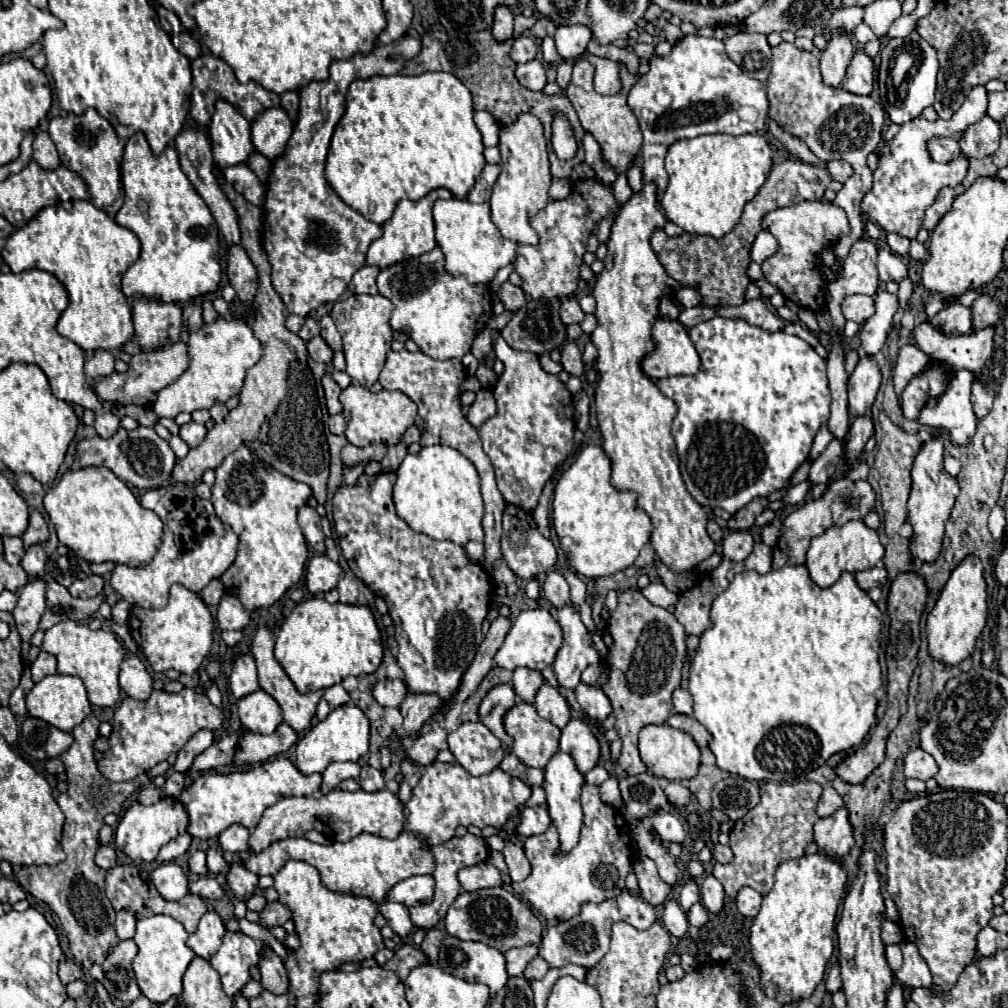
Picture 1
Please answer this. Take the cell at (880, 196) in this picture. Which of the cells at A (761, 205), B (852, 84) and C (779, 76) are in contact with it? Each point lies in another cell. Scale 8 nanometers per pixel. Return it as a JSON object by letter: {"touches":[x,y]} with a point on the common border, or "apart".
{"A":"apart","B":"apart","C":{"touches":[866,192]}}

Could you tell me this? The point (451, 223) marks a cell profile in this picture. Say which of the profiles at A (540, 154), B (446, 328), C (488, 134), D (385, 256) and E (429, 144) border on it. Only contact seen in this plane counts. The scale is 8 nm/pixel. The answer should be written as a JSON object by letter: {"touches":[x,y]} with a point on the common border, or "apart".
{"A":{"touches":[497,226]},"B":{"touches":[459,275]},"C":"apart","D":{"touches":[433,221]},"E":{"touches":[460,198]}}

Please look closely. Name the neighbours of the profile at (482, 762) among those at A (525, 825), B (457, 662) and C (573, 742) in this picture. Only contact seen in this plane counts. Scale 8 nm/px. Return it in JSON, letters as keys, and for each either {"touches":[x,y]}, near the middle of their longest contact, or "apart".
{"A":"apart","B":"apart","C":"apart"}

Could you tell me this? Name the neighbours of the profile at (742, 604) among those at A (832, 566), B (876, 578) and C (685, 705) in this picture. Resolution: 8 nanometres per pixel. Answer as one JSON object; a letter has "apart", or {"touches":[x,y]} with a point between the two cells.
{"A":{"touches":[826,586]},"B":{"touches":[859,585]},"C":{"touches":[689,694]}}

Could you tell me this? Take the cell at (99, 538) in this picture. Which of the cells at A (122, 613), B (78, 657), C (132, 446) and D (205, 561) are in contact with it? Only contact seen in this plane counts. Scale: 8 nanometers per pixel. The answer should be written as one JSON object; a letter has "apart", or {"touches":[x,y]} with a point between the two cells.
{"A":"apart","B":"apart","C":{"touches":[112,471]},"D":{"touches":[160,540]}}

